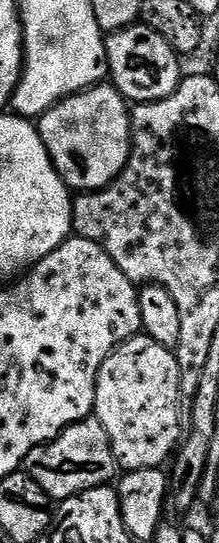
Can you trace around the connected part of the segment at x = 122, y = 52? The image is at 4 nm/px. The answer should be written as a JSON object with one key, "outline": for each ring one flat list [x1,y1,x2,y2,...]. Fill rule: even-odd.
{"outline":[[134,24,123,30,114,30,105,38,105,64,111,84,121,97,133,104,158,102,177,91,183,77,182,59,177,51,143,24]]}

